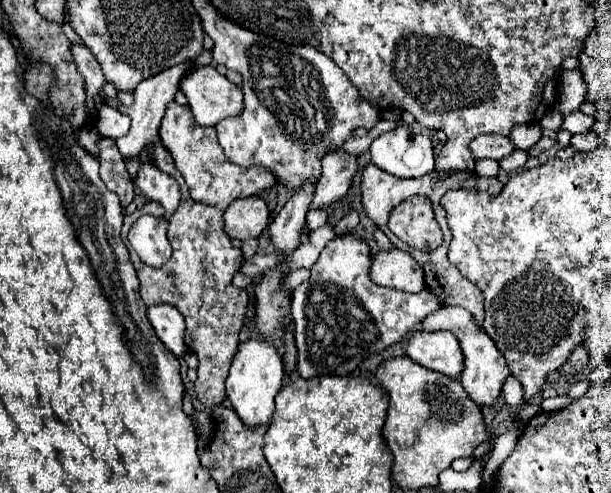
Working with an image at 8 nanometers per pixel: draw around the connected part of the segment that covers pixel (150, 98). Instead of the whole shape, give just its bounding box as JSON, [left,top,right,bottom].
[114,50,212,156]

